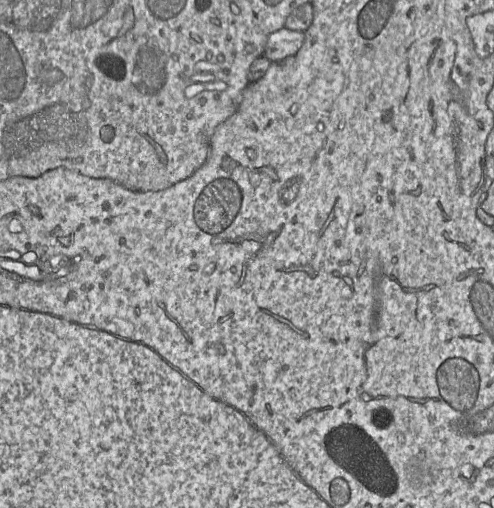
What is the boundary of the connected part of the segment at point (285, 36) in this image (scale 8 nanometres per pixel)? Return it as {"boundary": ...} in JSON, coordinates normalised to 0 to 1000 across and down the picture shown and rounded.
{"boundary":[[[573,53],[551,63],[538,81],[532,110],[563,122],[599,106],[615,83],[615,63]]]}

